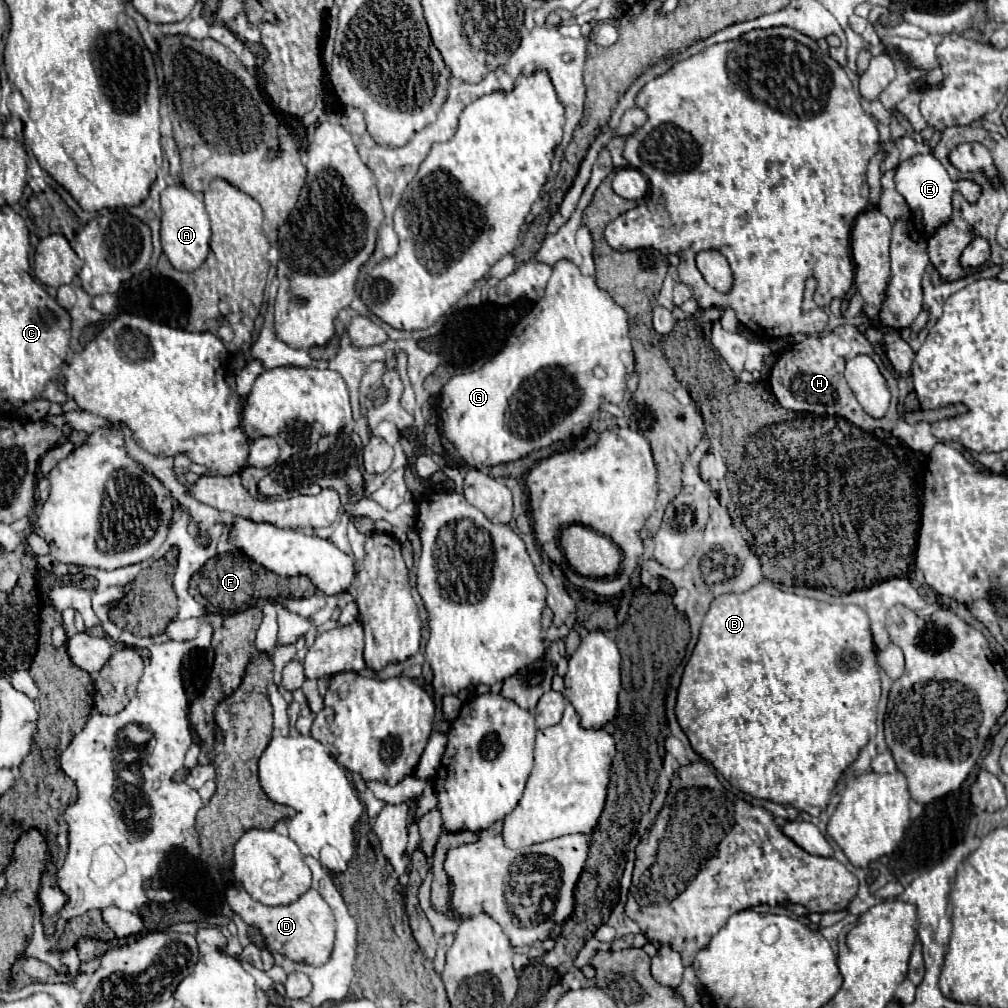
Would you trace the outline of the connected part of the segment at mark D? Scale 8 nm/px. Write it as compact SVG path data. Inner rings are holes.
M232 884L226 890L226 902L246 924L252 924L260 930L266 948L270 952L278 952L294 962L306 962L310 966L322 966L324 962L328 962L334 944L336 926L334 926L334 914L330 906L316 890L308 890L288 906L270 908L252 900L250 894L240 884Z

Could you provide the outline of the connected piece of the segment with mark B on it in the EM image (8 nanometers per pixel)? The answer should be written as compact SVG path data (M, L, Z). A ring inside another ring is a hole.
M764 580L758 586L750 588L748 592L722 594L712 600L702 620L700 638L692 650L692 656L682 674L682 682L678 686L676 718L686 736L690 728L690 744L694 752L700 754L704 760L708 760L732 786L736 786L744 794L750 794L752 798L764 798L776 804L794 806L796 810L808 812L810 816L818 816L828 806L830 794L838 778L842 776L842 772L858 758L858 752L870 742L870 738L876 736L876 706L880 700L880 674L876 666L876 650L870 632L870 620L860 606L826 604L814 598L792 593L791 590L782 592L772 582Z

